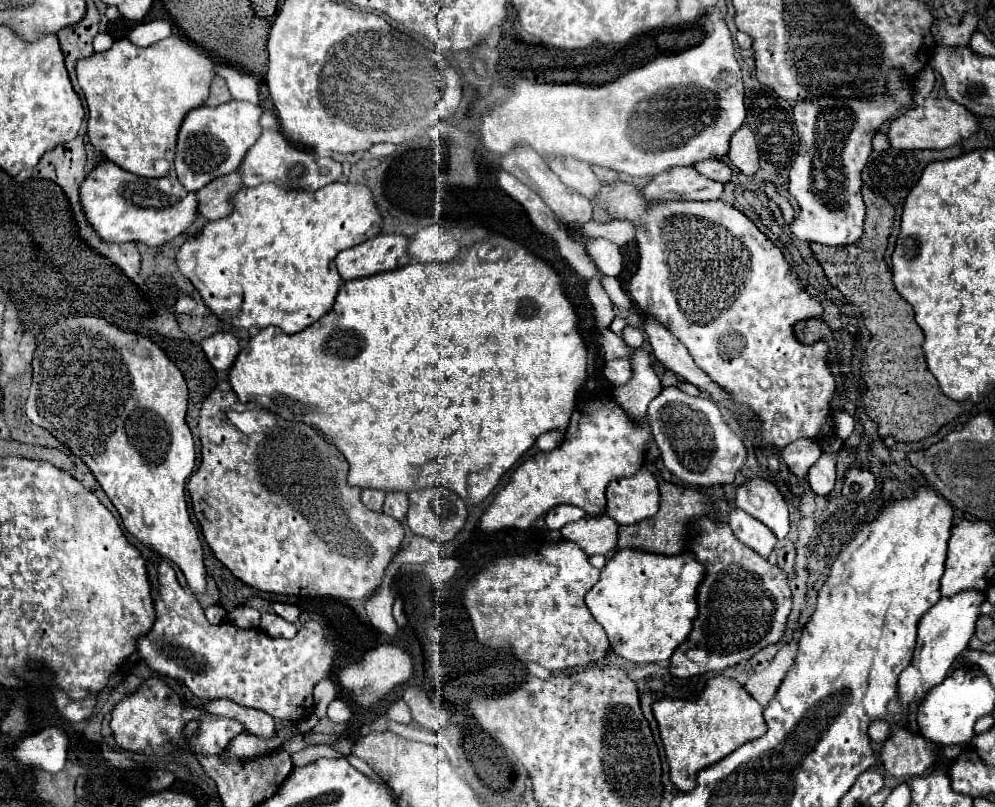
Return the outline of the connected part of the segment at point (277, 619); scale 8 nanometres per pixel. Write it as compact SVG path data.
M263 614L259 626L273 638L293 638L297 634L297 628L277 614Z

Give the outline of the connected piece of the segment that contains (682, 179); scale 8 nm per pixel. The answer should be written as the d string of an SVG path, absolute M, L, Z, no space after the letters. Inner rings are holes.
M671 168L657 174L643 190L647 202L669 202L669 200L717 200L723 192L723 184L709 180L697 170Z

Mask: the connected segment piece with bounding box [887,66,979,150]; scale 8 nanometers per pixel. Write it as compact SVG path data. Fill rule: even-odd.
M925 66L917 80L915 80L915 88L913 88L913 100L917 102L913 108L909 108L907 112L903 112L901 116L897 116L895 120L891 120L889 124L889 132L887 132L887 140L891 144L891 148L897 150L925 150L925 148L935 148L935 150L943 150L949 148L953 144L957 144L963 138L969 138L971 134L977 132L979 128L979 120L969 114L969 110L965 110L963 106L959 106L957 102L943 98L931 98L929 92L935 84L935 74L931 66Z

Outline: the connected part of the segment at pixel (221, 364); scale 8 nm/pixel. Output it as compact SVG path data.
M217 332L213 336L209 336L205 342L201 342L203 352L207 356L207 360L211 362L211 366L215 370L223 370L229 372L237 354L239 354L239 342L233 334L229 332Z

